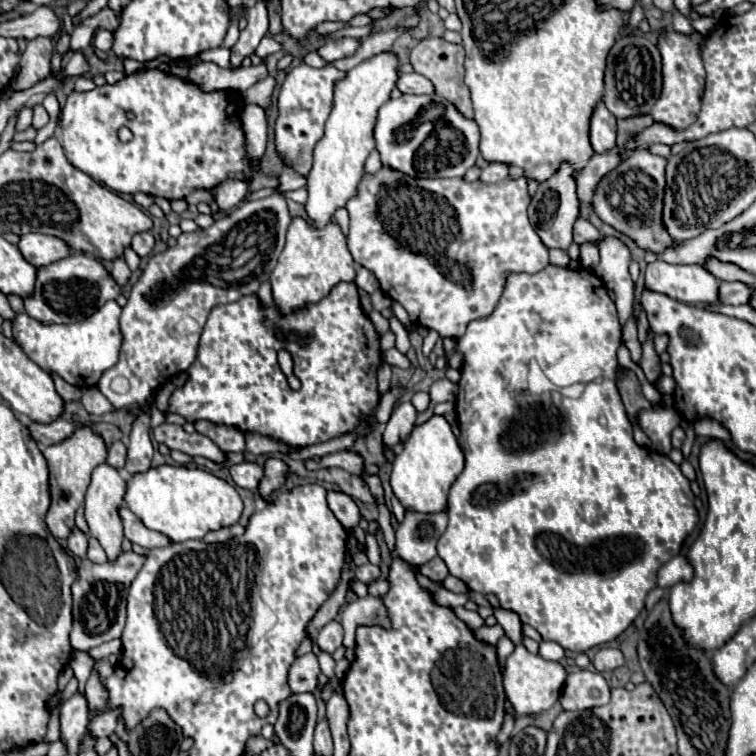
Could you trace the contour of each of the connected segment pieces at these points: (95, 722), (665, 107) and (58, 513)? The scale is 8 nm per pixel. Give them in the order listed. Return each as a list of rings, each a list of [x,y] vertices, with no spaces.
[[[107,711],[107,713],[103,713],[103,715],[97,715],[97,717],[91,719],[89,725],[87,725],[89,735],[91,735],[93,739],[109,737],[109,735],[115,731],[117,717],[119,717],[119,711]]]
[[[665,31],[659,37],[659,51],[663,57],[663,93],[651,109],[651,115],[657,123],[667,123],[667,127],[689,127],[699,115],[699,103],[703,97],[705,69],[697,49],[699,35],[685,37],[675,31]]]
[[[81,427],[73,433],[73,437],[65,439],[59,445],[47,447],[43,451],[49,463],[49,485],[51,485],[51,507],[47,511],[47,527],[57,539],[67,539],[75,529],[75,513],[83,505],[85,491],[91,483],[91,471],[101,465],[107,457],[107,447],[99,435],[95,435],[89,427]]]

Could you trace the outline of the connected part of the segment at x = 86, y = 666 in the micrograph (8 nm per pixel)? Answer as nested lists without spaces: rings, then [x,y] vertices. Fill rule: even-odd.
[[[73,653],[71,667],[73,667],[75,677],[79,679],[78,691],[84,694],[85,681],[91,675],[91,669],[93,669],[93,659],[89,657],[89,653]]]

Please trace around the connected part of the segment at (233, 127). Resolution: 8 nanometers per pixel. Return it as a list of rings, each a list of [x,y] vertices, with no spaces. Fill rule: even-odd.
[[[143,69],[143,71],[137,71],[133,75],[127,75],[123,81],[119,81],[117,85],[103,85],[103,87],[95,87],[93,91],[87,91],[87,93],[71,93],[67,97],[67,103],[63,107],[63,113],[61,113],[61,123],[59,123],[59,137],[61,137],[61,145],[67,153],[67,159],[71,165],[75,165],[77,169],[81,169],[83,173],[91,175],[95,181],[99,183],[105,183],[111,191],[117,191],[117,193],[137,193],[137,191],[143,191],[143,193],[149,193],[149,195],[159,195],[159,197],[165,197],[165,199],[181,199],[181,197],[187,197],[193,189],[213,189],[217,187],[219,183],[223,183],[225,179],[229,177],[247,177],[247,159],[245,159],[245,151],[243,151],[243,129],[241,129],[241,121],[239,119],[231,119],[225,115],[225,107],[227,107],[227,91],[213,91],[213,93],[205,93],[201,91],[199,87],[183,81],[183,79],[177,79],[173,75],[167,75],[167,73],[161,73],[157,69]],[[127,111],[133,113],[133,119],[127,119]],[[121,127],[127,127],[131,129],[133,133],[133,139],[123,143],[119,139],[119,129]]]

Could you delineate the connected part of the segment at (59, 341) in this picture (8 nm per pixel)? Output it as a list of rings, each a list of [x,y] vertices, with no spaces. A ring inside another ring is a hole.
[[[107,301],[91,317],[73,325],[43,325],[29,315],[17,315],[17,319],[13,321],[13,333],[19,341],[19,347],[39,367],[59,373],[71,385],[91,389],[97,387],[103,371],[115,367],[115,363],[119,361],[119,347],[123,345],[119,315],[121,307],[115,301]]]

